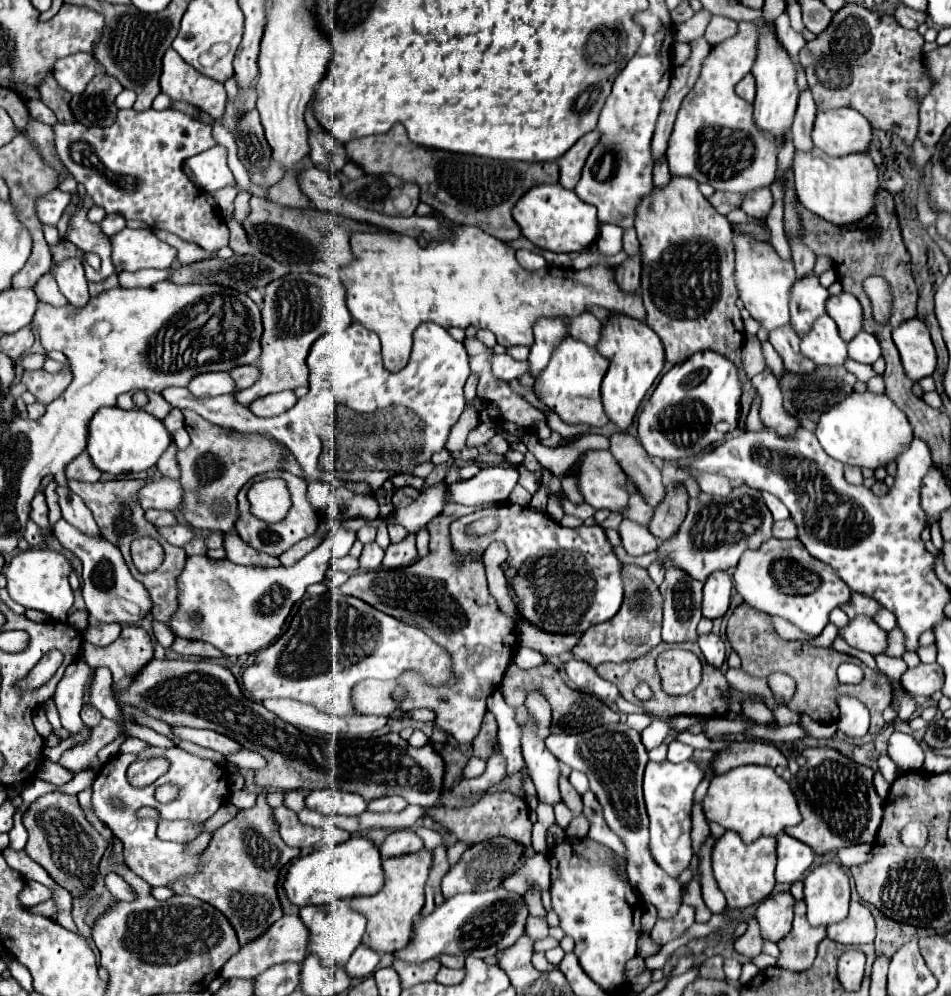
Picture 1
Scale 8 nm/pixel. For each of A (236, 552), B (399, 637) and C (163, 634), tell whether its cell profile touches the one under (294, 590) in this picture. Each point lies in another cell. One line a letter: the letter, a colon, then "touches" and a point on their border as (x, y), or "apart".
A: touches (251, 565)
B: touches (270, 643)
C: touches (171, 631)

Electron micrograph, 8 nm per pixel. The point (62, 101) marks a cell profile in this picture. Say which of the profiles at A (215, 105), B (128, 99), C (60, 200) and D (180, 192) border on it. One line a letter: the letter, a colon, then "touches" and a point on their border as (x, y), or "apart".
A: apart
B: apart
C: apart
D: touches (64, 122)

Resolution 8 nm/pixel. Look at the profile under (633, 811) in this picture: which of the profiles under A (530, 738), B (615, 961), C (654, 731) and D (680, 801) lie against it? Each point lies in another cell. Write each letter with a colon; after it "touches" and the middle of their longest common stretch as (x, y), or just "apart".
A: touches (551, 752)
B: touches (635, 892)
C: touches (642, 743)
D: touches (648, 827)

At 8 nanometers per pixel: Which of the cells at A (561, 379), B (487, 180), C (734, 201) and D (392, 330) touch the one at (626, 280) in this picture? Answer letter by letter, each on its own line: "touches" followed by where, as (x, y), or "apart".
A: apart
B: apart
C: apart
D: touches (620, 287)

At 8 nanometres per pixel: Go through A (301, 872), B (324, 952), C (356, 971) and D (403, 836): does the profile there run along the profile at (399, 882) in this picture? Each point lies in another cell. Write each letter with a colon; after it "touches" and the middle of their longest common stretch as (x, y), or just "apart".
A: touches (376, 891)
B: touches (363, 917)
C: touches (371, 948)
D: touches (403, 854)

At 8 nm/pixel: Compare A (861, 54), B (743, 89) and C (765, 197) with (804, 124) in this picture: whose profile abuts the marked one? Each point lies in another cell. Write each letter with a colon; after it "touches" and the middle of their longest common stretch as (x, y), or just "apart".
A: touches (813, 98)
B: apart
C: apart

